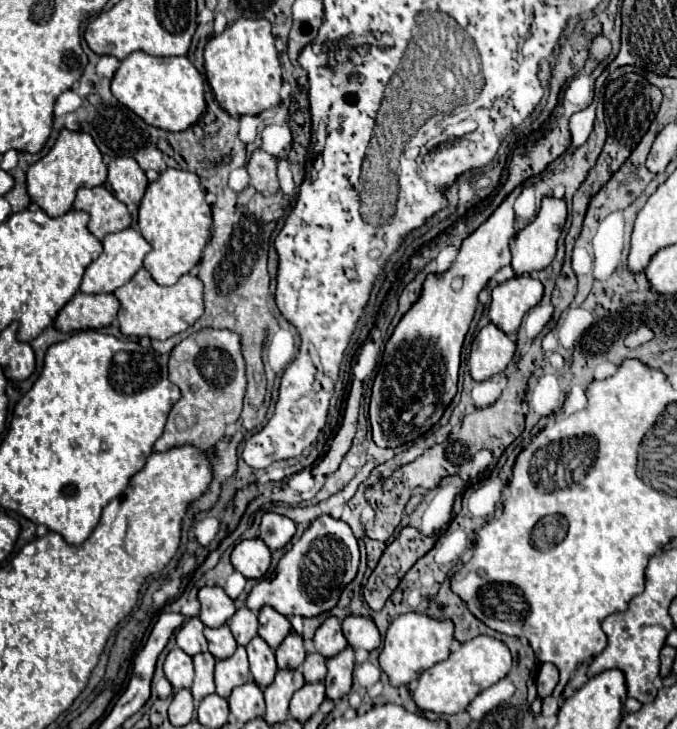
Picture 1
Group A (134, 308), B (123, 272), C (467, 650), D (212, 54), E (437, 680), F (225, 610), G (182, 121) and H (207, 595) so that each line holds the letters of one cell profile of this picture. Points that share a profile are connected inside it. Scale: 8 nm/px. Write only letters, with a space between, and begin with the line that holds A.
A
B
C E
D
F H
G

